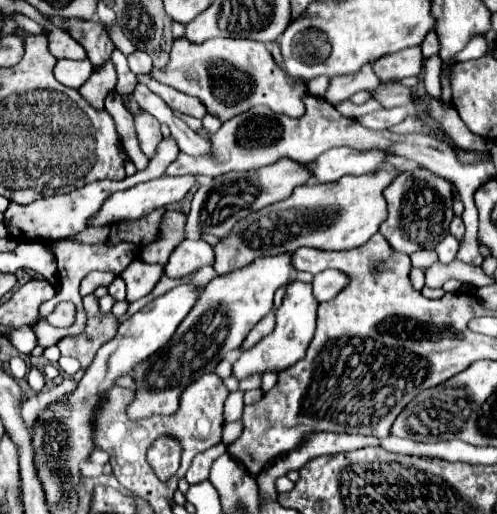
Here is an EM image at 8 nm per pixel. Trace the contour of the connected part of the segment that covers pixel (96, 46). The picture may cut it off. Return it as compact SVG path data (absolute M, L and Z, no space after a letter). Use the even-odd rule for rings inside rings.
M72 19L72 21L66 21L66 25L70 35L86 49L94 71L98 71L106 61L110 61L114 43L110 41L106 29L100 23Z

